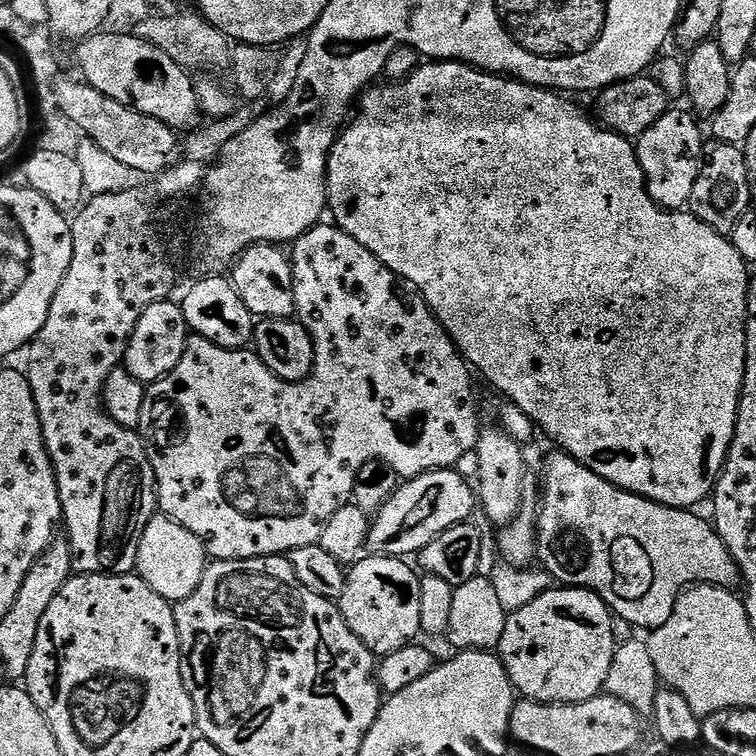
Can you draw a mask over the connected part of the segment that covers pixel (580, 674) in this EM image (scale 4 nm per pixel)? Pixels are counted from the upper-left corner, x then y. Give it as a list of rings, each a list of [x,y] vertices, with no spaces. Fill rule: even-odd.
[[[555,586],[548,592],[541,594],[540,597],[534,598],[529,605],[522,606],[517,612],[507,613],[505,629],[502,631],[502,638],[498,647],[498,655],[513,688],[523,699],[537,700],[540,704],[577,704],[601,695],[605,691],[604,683],[607,680],[607,674],[610,673],[611,663],[614,662],[618,647],[618,638],[614,634],[614,626],[612,625],[613,619],[612,609],[598,593],[590,591],[589,588],[570,588],[567,586]]]

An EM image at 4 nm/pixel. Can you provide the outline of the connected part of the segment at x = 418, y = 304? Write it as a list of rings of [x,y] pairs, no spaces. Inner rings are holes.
[[[321,222],[317,224],[315,228],[310,229],[305,236],[299,236],[291,245],[290,259],[292,261],[292,277],[294,278],[296,316],[303,327],[311,334],[312,345],[315,350],[314,366],[312,367],[311,374],[308,375],[305,380],[299,380],[297,384],[286,382],[282,378],[278,378],[274,375],[274,373],[261,362],[255,351],[223,348],[214,342],[210,342],[206,338],[193,335],[191,339],[189,339],[186,350],[182,354],[182,362],[178,362],[178,366],[174,366],[174,370],[168,376],[163,376],[162,379],[157,380],[155,384],[147,385],[144,394],[144,401],[142,402],[142,422],[140,423],[138,431],[144,441],[144,449],[148,451],[148,461],[152,463],[152,469],[156,475],[156,498],[159,511],[174,522],[181,524],[186,530],[190,530],[190,534],[197,536],[202,542],[205,553],[207,553],[212,560],[253,560],[259,556],[287,554],[293,552],[298,546],[310,546],[311,544],[315,544],[320,539],[320,535],[324,529],[324,523],[330,518],[334,518],[334,514],[338,514],[338,510],[343,504],[351,501],[352,491],[354,490],[356,479],[362,470],[362,466],[379,462],[389,464],[401,478],[421,476],[424,472],[431,472],[437,468],[452,468],[458,462],[458,458],[462,458],[468,452],[473,451],[476,447],[476,443],[480,441],[482,425],[480,425],[480,412],[476,409],[476,392],[472,389],[473,373],[470,371],[470,365],[456,349],[456,343],[446,334],[444,327],[436,321],[436,317],[432,315],[432,312],[428,309],[428,304],[420,297],[419,292],[415,290],[404,290],[408,292],[400,292],[402,284],[394,273],[391,272],[385,264],[378,262],[378,258],[374,258],[374,254],[370,254],[370,250],[366,250],[366,246],[362,246],[362,242],[358,242],[353,236],[346,234],[332,222]]]

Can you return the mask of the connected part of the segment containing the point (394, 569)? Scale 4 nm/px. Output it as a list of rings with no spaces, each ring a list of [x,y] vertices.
[[[365,555],[347,569],[344,589],[338,601],[346,626],[358,634],[372,655],[383,658],[402,650],[421,635],[418,622],[420,576],[407,559],[398,556]]]

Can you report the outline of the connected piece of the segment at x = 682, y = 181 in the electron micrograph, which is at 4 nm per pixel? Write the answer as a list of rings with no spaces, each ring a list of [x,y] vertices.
[[[669,110],[665,116],[658,118],[658,122],[654,122],[654,126],[650,126],[650,130],[643,132],[634,144],[650,198],[665,210],[683,209],[690,194],[694,194],[694,182],[698,182],[706,136],[700,133],[700,124],[695,120],[697,117],[691,111],[688,112]]]

